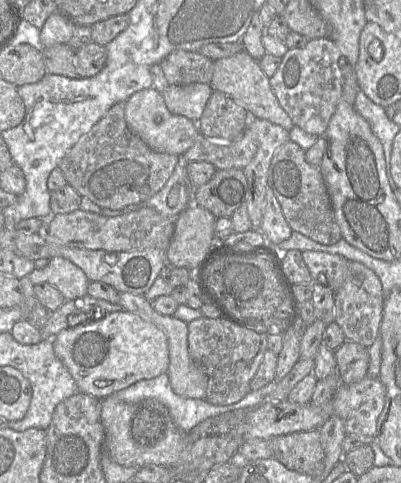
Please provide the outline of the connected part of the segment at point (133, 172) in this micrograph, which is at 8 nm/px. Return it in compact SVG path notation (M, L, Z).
M125 102L113 105L86 134L83 134L70 151L62 158L59 168L65 179L82 197L87 197L101 208L120 210L128 205L146 201L158 193L173 174L180 156L152 150L128 127L125 115Z

